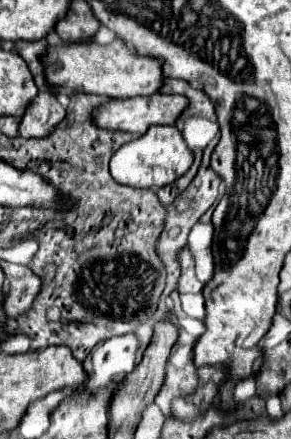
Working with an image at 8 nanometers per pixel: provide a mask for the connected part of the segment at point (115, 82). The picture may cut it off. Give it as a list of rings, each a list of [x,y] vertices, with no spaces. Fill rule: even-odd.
[[[114,39],[110,45],[54,45],[44,57],[46,79],[58,93],[96,93],[114,99],[128,99],[136,95],[152,95],[164,87],[162,59],[134,53],[124,41]]]

